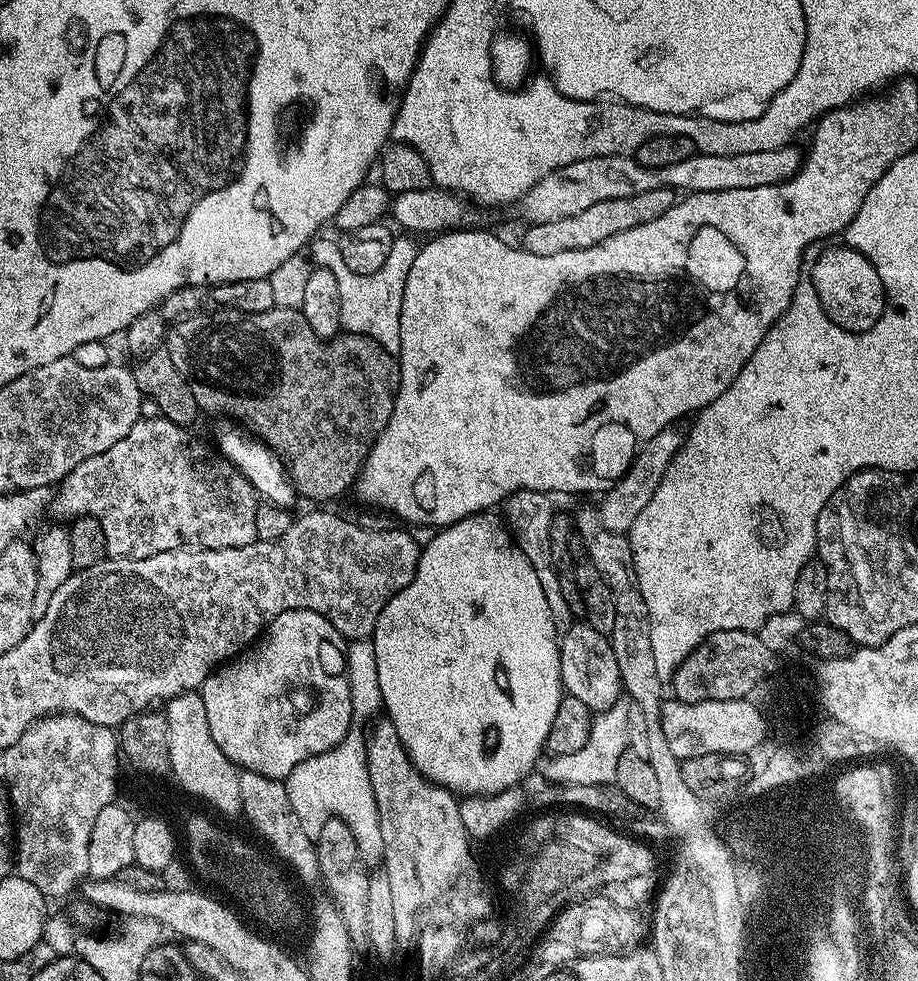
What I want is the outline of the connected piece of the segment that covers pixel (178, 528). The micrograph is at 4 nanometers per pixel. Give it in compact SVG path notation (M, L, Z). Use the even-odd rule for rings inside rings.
M152 414L149 420L148 417L142 418L137 424L130 426L130 434L126 434L126 438L122 438L122 442L114 442L114 446L110 446L110 450L102 450L102 454L94 454L94 458L86 458L82 462L78 462L78 466L74 466L70 475L65 476L60 481L58 485L60 493L53 500L51 497L50 512L52 508L52 512L56 516L68 516L67 518L92 516L95 518L106 534L108 556L112 558L137 560L138 558L150 558L159 552L169 552L170 550L186 547L199 550L202 548L237 548L238 546L253 544L257 539L256 527L254 526L258 503L256 489L252 487L252 483L236 469L231 461L220 455L215 447L207 448L198 437L191 436L190 433L191 431L188 428L178 426L159 414Z

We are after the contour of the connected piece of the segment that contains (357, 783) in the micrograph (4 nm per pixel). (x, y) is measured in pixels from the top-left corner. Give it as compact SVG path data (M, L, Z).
M348 731L338 746L294 766L286 781L290 806L294 806L298 822L302 822L302 830L306 830L306 834L313 838L331 816L337 816L346 822L346 826L350 826L354 842L358 842L358 850L365 861L379 861L384 855L384 847L378 802L374 798L374 786L370 786L370 770L366 766L368 742L365 733L356 731Z

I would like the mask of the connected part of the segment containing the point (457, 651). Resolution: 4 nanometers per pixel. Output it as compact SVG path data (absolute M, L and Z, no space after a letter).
M477 514L439 529L435 533L436 537L421 547L420 561L410 586L406 586L401 592L394 594L390 602L386 602L382 614L378 614L378 622L370 637L374 646L374 658L378 658L378 686L382 690L382 708L394 730L398 730L401 746L406 750L410 762L414 762L414 766L426 779L447 788L460 798L492 796L507 788L517 787L521 783L520 779L535 766L536 759L542 756L554 714L558 714L560 699L566 694L564 684L560 681L558 633L554 618L550 618L550 602L546 602L546 590L542 590L542 582L538 582L538 574L534 574L534 566L526 562L526 554L522 554L511 532L497 517L496 520L492 514Z

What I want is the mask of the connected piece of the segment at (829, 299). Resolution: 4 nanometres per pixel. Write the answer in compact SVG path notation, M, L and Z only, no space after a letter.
M841 246L822 253L812 266L810 279L824 307L825 317L847 332L870 330L884 312L882 278L878 278L878 270L874 270L874 266L858 250Z

